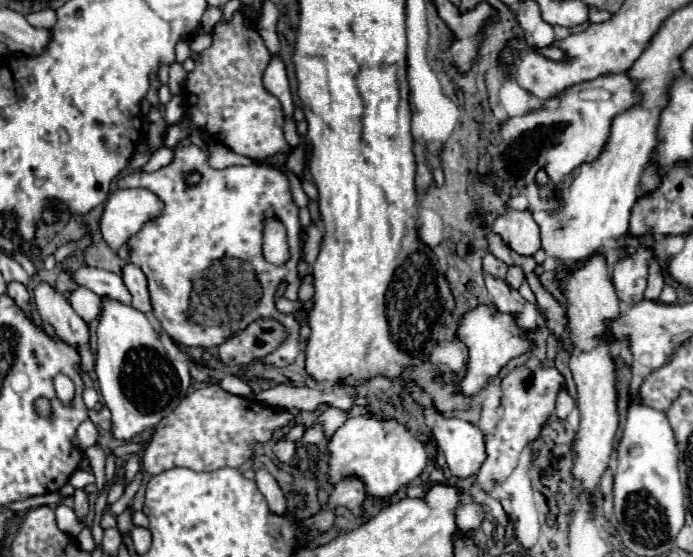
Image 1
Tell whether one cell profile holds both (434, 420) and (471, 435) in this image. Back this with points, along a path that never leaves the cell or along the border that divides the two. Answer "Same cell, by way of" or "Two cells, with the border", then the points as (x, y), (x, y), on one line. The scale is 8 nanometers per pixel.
Same cell, by way of (472, 434)

